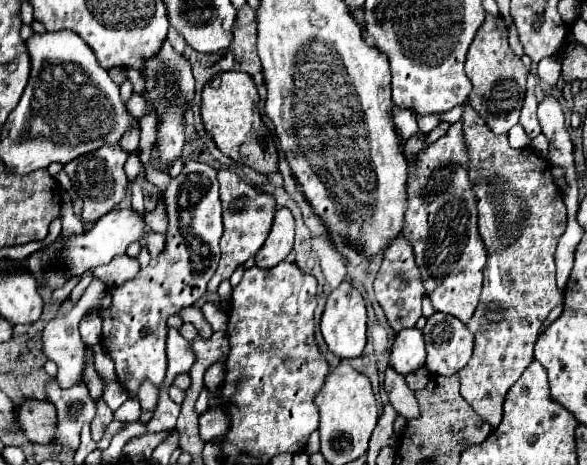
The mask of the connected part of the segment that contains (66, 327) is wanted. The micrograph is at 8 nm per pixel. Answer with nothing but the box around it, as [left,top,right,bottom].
[42,280,106,388]

